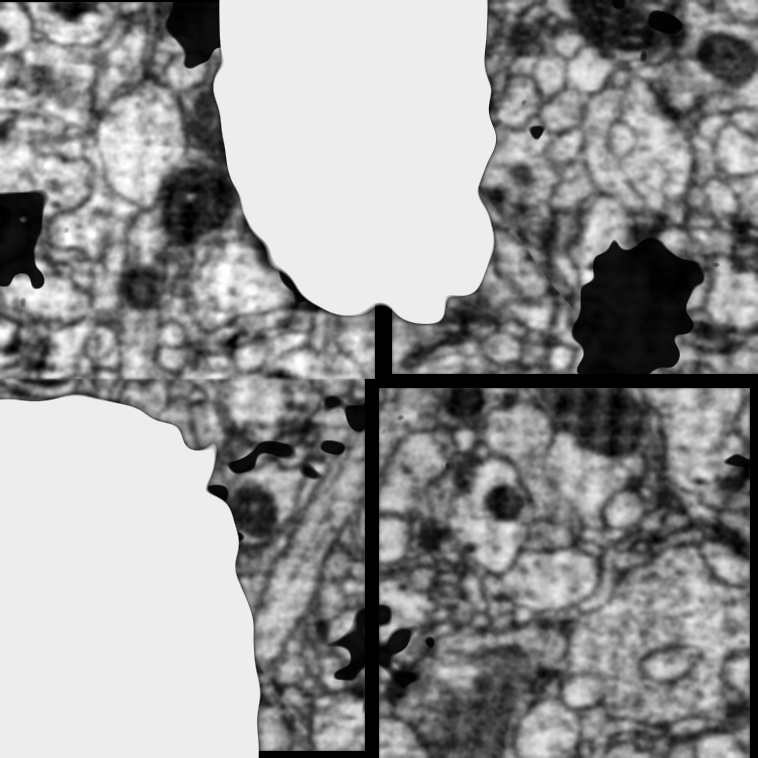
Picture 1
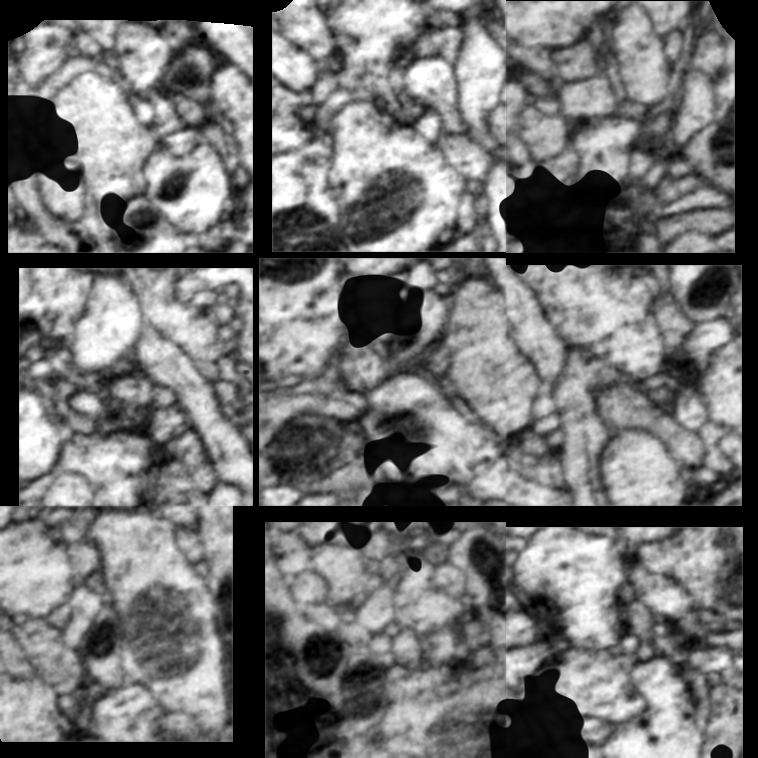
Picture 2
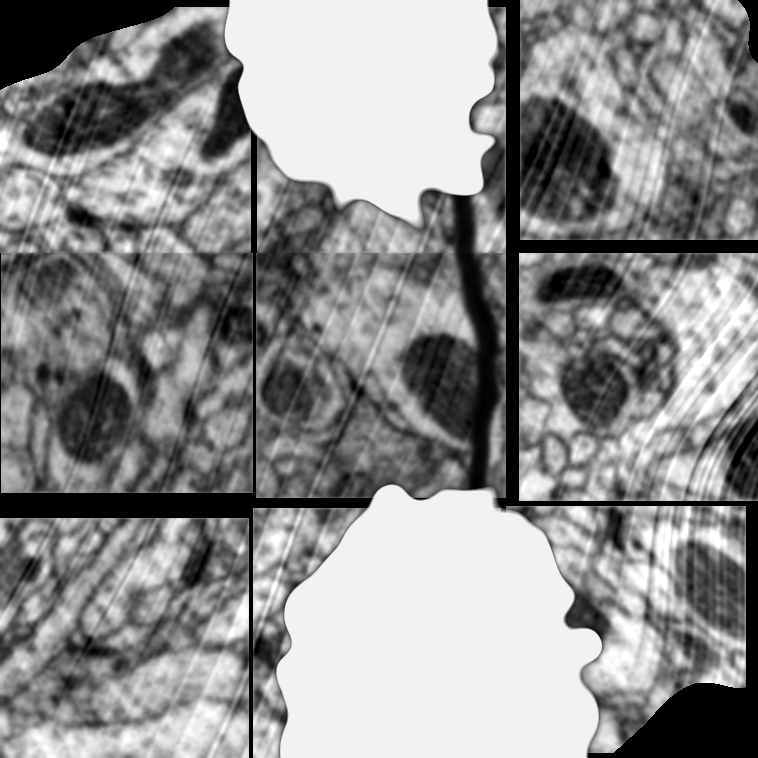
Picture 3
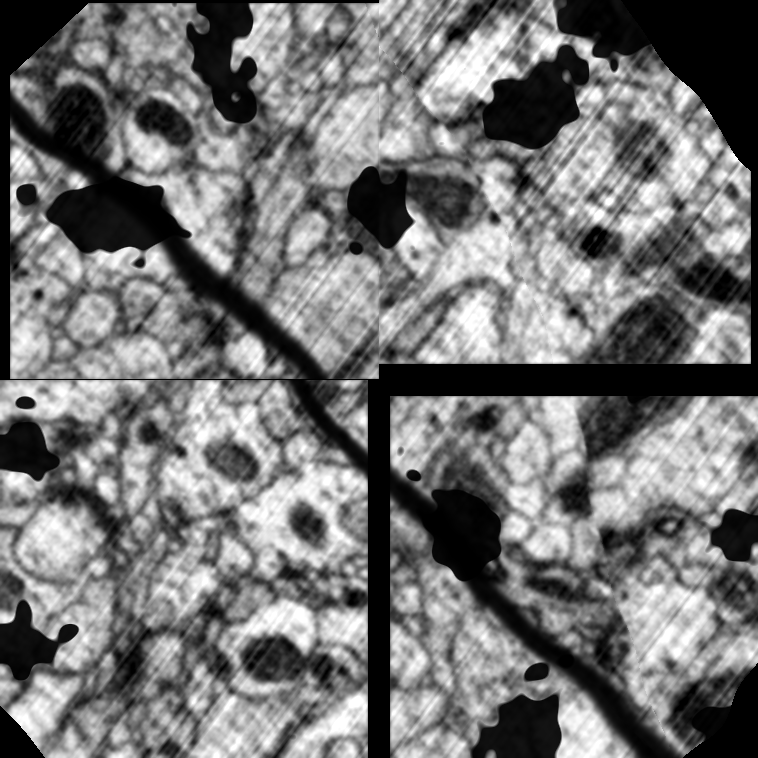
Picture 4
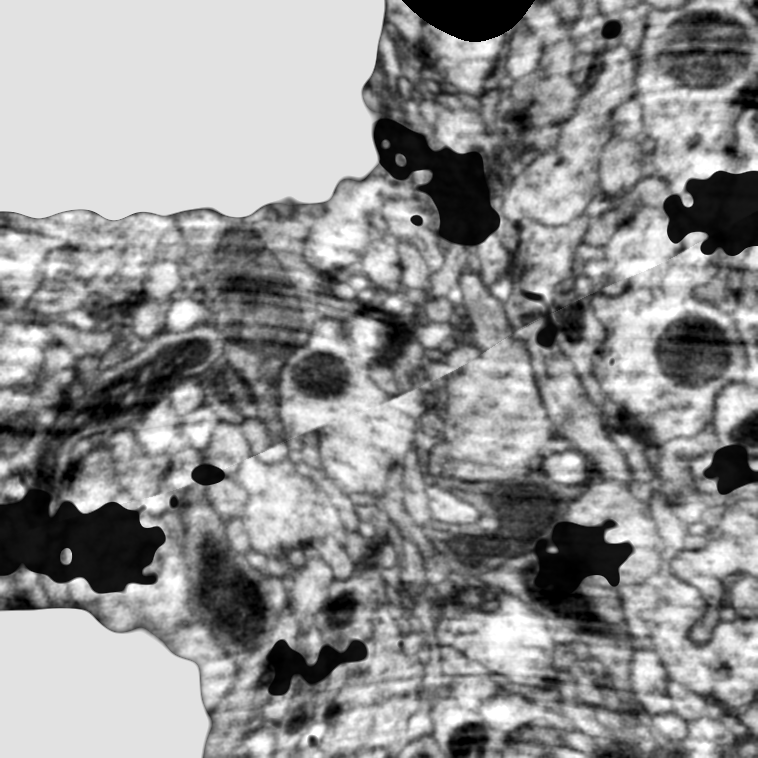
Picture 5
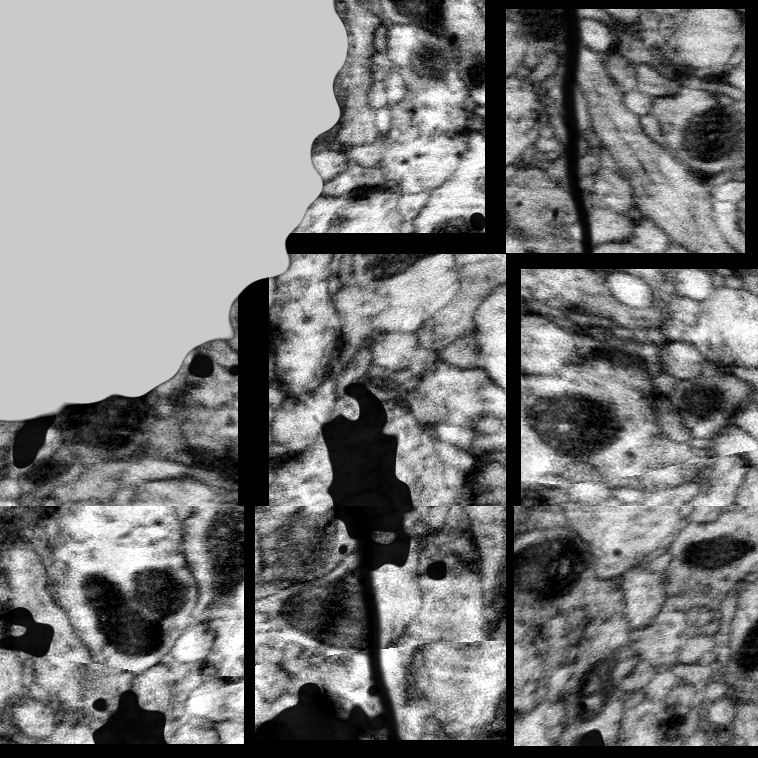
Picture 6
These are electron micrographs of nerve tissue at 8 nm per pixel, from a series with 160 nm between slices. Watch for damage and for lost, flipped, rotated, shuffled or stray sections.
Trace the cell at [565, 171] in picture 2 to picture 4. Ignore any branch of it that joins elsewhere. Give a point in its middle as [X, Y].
[138, 296]

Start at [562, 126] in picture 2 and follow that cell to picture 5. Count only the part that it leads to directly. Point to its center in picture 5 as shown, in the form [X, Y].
[620, 165]

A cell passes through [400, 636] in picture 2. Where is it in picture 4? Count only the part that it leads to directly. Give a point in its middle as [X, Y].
[551, 255]

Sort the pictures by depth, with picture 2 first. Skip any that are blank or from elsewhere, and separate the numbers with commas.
2, 4, 5, 1, 6, 3

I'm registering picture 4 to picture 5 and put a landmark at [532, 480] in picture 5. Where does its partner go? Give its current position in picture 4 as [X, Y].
[344, 240]

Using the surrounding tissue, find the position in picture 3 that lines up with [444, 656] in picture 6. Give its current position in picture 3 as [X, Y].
[386, 253]

